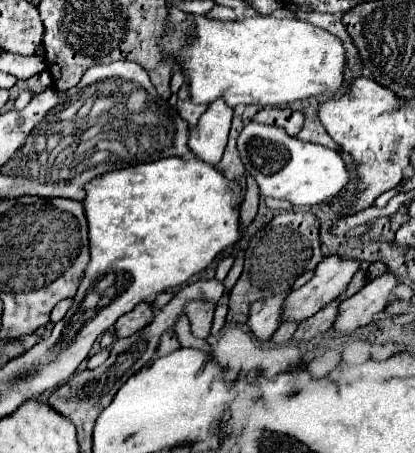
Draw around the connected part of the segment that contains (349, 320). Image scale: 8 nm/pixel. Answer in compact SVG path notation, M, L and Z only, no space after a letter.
M385 272L379 278L373 278L363 290L341 302L339 320L333 324L333 328L341 332L353 332L361 326L367 326L373 316L383 312L385 306L393 300L393 290L397 284L399 278L393 272Z

